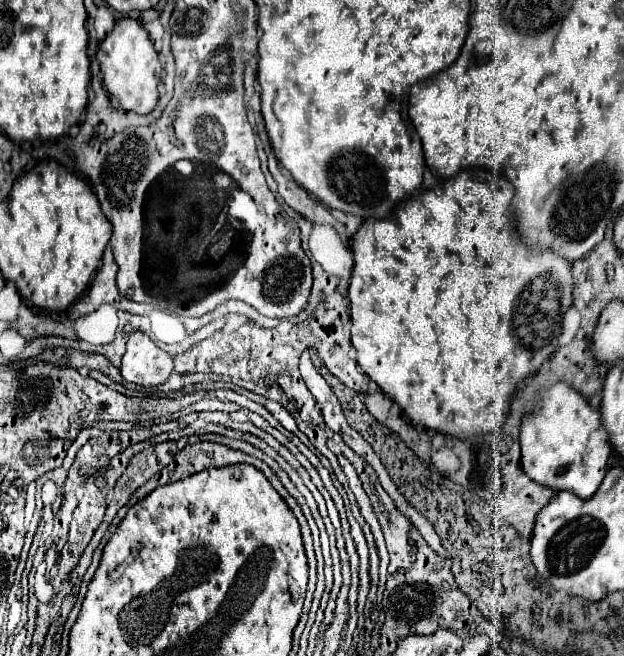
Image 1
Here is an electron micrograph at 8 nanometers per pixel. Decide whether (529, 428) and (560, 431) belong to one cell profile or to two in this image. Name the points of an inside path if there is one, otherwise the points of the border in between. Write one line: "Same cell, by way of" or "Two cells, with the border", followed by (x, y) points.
Same cell, by way of (542, 425)

